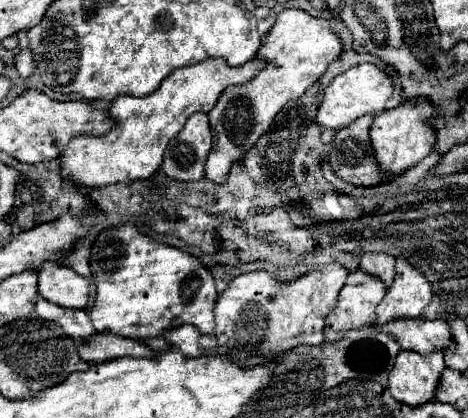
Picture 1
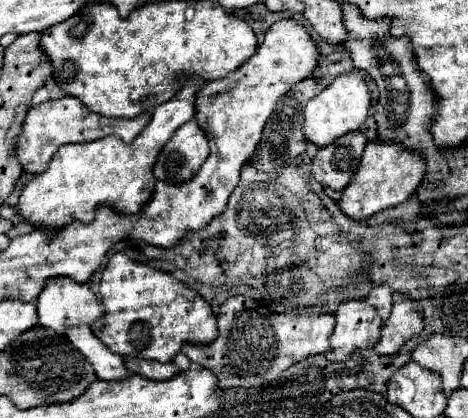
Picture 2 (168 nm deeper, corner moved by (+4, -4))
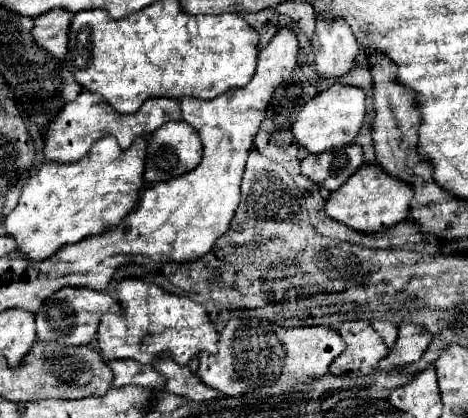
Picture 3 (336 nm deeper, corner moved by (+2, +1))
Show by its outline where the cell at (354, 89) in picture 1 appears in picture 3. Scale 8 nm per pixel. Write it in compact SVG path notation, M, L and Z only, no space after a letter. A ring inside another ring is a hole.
M334 83L332 87L318 93L316 97L312 97L304 105L300 117L292 125L292 133L294 133L296 141L298 141L298 145L306 147L310 153L322 153L322 151L352 143L354 137L358 135L362 123L364 123L364 115L366 115L364 89Z

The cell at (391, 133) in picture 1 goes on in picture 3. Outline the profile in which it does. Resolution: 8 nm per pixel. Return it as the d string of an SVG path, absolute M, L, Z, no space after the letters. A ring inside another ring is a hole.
M366 163L362 165L338 191L330 195L326 201L326 215L356 229L374 233L386 227L392 227L404 219L408 219L410 213L410 201L414 197L414 189L408 183L402 183L396 177L390 177L380 165Z

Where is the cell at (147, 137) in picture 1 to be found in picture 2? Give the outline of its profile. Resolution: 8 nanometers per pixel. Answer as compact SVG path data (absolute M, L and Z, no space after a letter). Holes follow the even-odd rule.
M188 80L184 88L168 102L152 110L152 120L142 130L132 144L122 144L122 140L100 138L88 144L68 144L60 148L50 160L46 172L36 174L20 194L20 218L44 232L58 232L74 220L92 222L94 212L100 206L112 208L118 214L136 214L144 208L154 192L154 162L160 148L170 140L178 126L194 118L194 94L204 82Z

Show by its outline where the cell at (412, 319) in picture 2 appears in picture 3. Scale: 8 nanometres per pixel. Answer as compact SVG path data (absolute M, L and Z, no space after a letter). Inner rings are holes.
M404 321L398 327L398 339L394 347L388 351L388 355L380 361L380 369L392 369L394 365L406 365L414 363L422 357L424 349L428 347L432 335L416 323Z

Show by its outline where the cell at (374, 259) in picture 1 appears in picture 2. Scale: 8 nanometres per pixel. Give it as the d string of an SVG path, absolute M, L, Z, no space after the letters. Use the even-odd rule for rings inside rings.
M374 286L366 302L376 308L378 316L382 318L382 324L386 324L390 316L390 308L392 308L392 290L388 286Z

